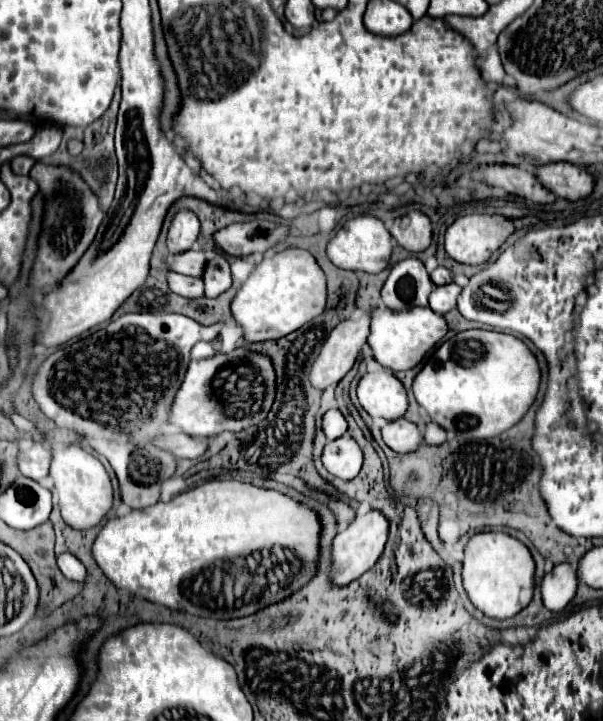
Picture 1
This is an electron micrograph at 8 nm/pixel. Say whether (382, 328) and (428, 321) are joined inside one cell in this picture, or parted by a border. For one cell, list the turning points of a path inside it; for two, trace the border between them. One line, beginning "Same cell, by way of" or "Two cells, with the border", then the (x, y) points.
Same cell, by way of (405, 321)

